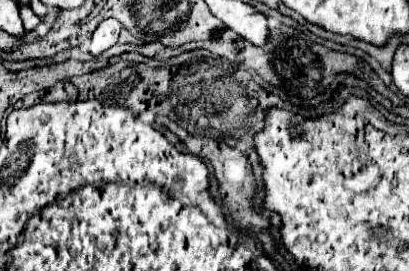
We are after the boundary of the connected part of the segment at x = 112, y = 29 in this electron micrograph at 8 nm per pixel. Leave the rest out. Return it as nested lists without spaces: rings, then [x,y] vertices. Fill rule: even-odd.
[[[112,17],[102,19],[102,21],[98,23],[98,27],[94,29],[94,33],[92,33],[90,53],[92,53],[92,55],[98,55],[98,53],[102,53],[104,49],[110,49],[110,47],[118,41],[120,29],[122,29],[122,25],[120,25],[118,19],[112,19]]]

